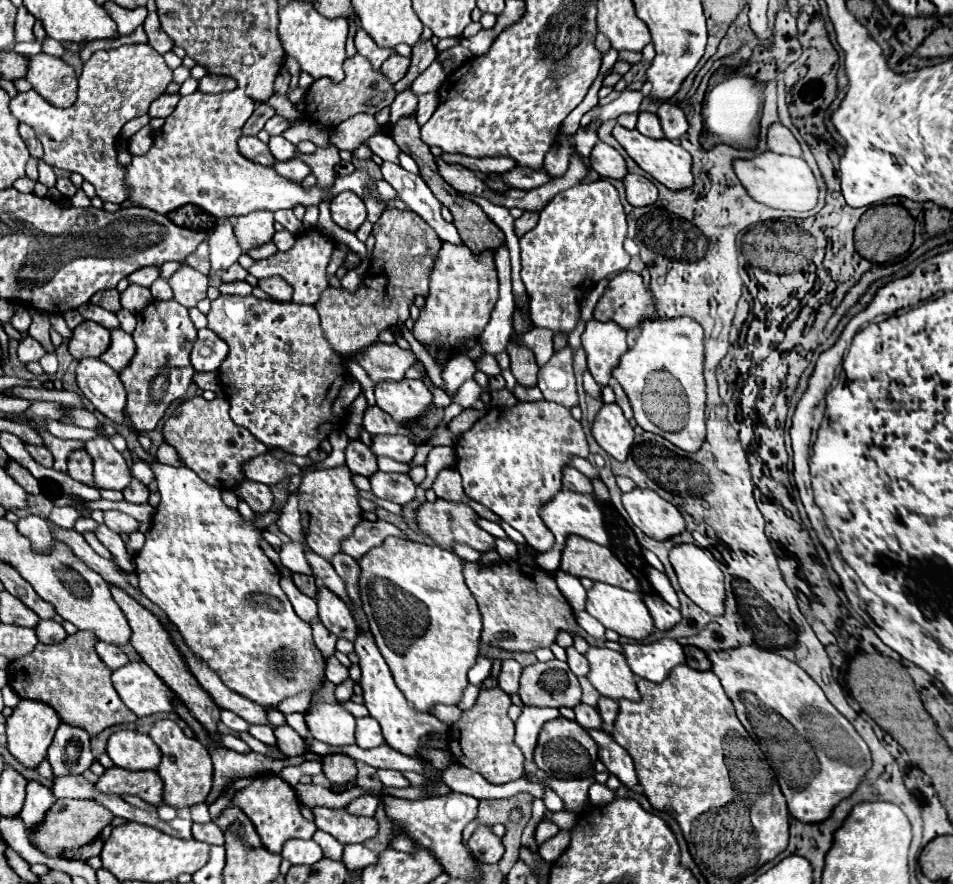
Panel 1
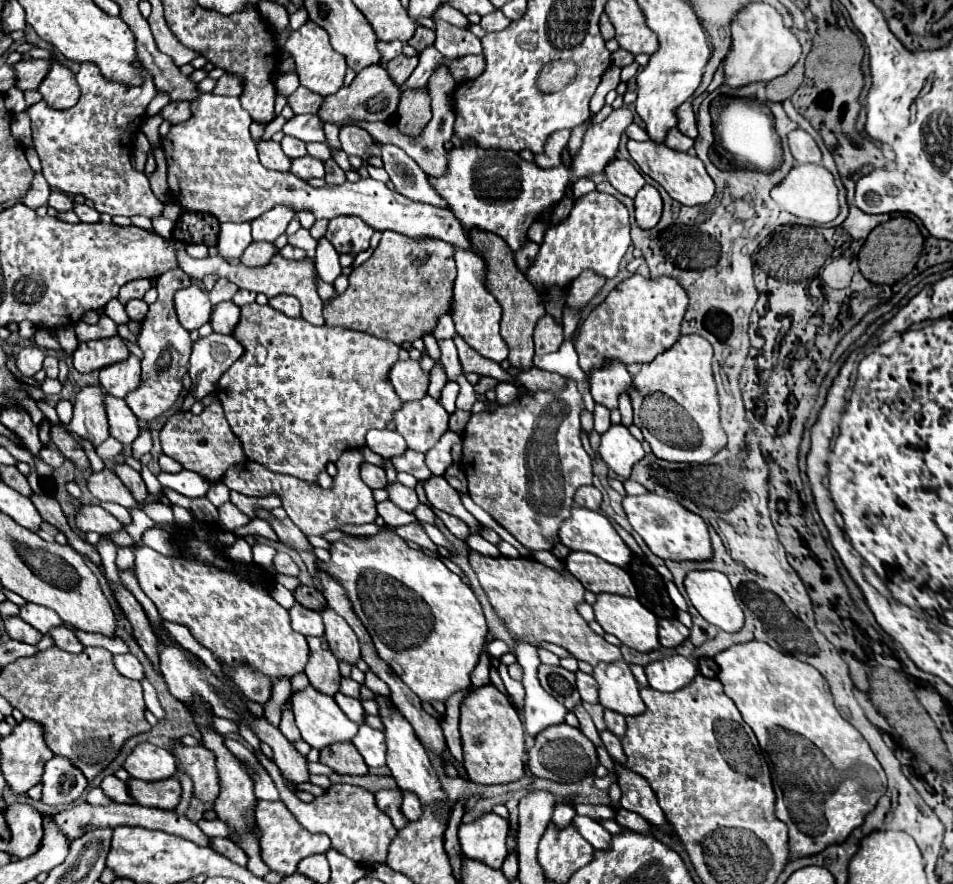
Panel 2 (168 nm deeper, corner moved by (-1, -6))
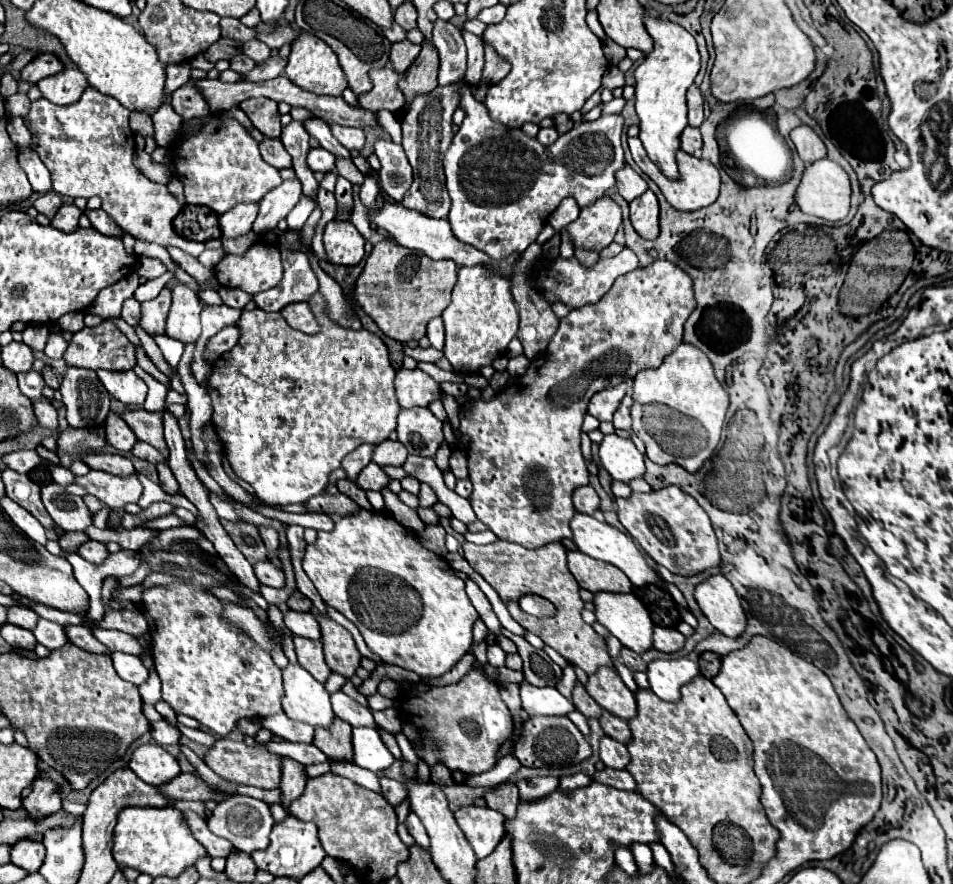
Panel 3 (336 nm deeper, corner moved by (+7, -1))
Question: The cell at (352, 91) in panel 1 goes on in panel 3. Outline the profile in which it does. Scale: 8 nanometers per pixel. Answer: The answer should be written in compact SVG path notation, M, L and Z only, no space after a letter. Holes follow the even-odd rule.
M387 66L385 70L373 70L371 78L373 78L373 90L369 94L359 96L359 102L365 110L397 112L397 110L405 108L405 104L407 104L405 96L397 86L401 76L391 66Z

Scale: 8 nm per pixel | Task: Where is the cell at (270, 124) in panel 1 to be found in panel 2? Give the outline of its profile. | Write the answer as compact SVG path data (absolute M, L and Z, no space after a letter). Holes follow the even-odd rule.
M295 115L291 121L287 121L283 125L283 133L289 137L297 137L305 143L309 141L325 141L325 133L323 133L323 123L321 119L317 119L317 115Z

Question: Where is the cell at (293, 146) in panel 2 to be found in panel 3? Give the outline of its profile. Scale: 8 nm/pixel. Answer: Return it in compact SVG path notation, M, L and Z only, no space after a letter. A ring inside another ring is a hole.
M291 120L281 134L281 142L285 146L285 150L291 154L293 158L293 170L297 174L297 178L303 184L303 196L309 198L317 198L317 190L319 190L319 182L313 176L313 170L307 164L307 152L309 152L309 132L305 130L305 126L299 120Z

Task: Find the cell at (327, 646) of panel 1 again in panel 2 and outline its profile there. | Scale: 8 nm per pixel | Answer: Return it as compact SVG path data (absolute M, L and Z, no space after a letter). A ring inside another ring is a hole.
M307 637L307 641L311 655L305 667L305 675L309 677L311 685L317 691L333 697L339 691L339 679L341 679L337 659L331 653L325 637Z

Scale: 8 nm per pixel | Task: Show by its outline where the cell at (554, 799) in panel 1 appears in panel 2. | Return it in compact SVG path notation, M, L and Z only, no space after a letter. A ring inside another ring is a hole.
M575 815L575 817L573 817L573 825L579 829L579 833L585 835L585 839L587 839L595 849L607 849L607 847L609 847L611 835L609 835L597 821L593 821L591 817Z

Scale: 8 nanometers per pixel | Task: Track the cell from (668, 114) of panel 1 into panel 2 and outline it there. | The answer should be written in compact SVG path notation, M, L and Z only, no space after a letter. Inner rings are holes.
M685 101L681 107L677 107L675 115L677 115L677 119L679 119L677 129L679 129L683 135L695 139L695 137L697 137L697 127L695 127L695 121L697 121L697 119L695 119L695 113L693 113L693 109L691 109L691 101Z

